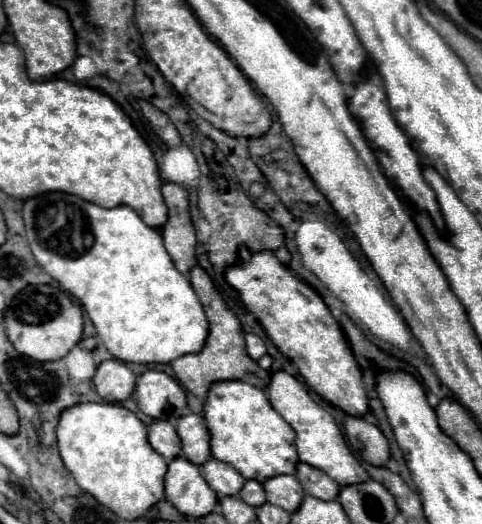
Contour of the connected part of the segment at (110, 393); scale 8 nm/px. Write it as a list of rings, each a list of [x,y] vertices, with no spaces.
[[[118,359],[100,363],[92,381],[96,385],[98,395],[108,403],[130,399],[136,387],[136,375],[126,367],[126,363]]]

